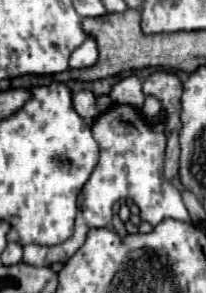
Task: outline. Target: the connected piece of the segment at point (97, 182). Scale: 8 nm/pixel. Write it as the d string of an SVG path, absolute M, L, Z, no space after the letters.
M114 103L108 111L98 115L92 123L94 139L100 145L100 161L86 181L80 197L78 197L78 215L74 235L52 247L26 245L22 261L32 267L48 267L52 263L66 263L82 243L86 241L86 233L92 227L110 227L112 223L112 207L120 200L132 200L140 207L140 219L150 225L158 225L162 219L172 217L178 221L190 221L190 215L180 199L180 191L164 177L164 149L166 149L166 133L164 133L164 111L156 123L148 123L140 109L132 105Z

